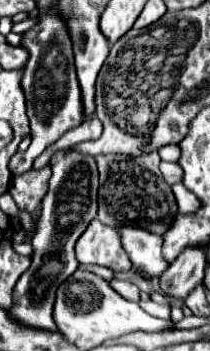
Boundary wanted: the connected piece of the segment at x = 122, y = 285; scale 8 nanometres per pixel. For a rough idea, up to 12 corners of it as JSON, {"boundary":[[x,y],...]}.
{"boundary":[[127,280],[111,286],[127,300],[139,302],[139,288]]}

